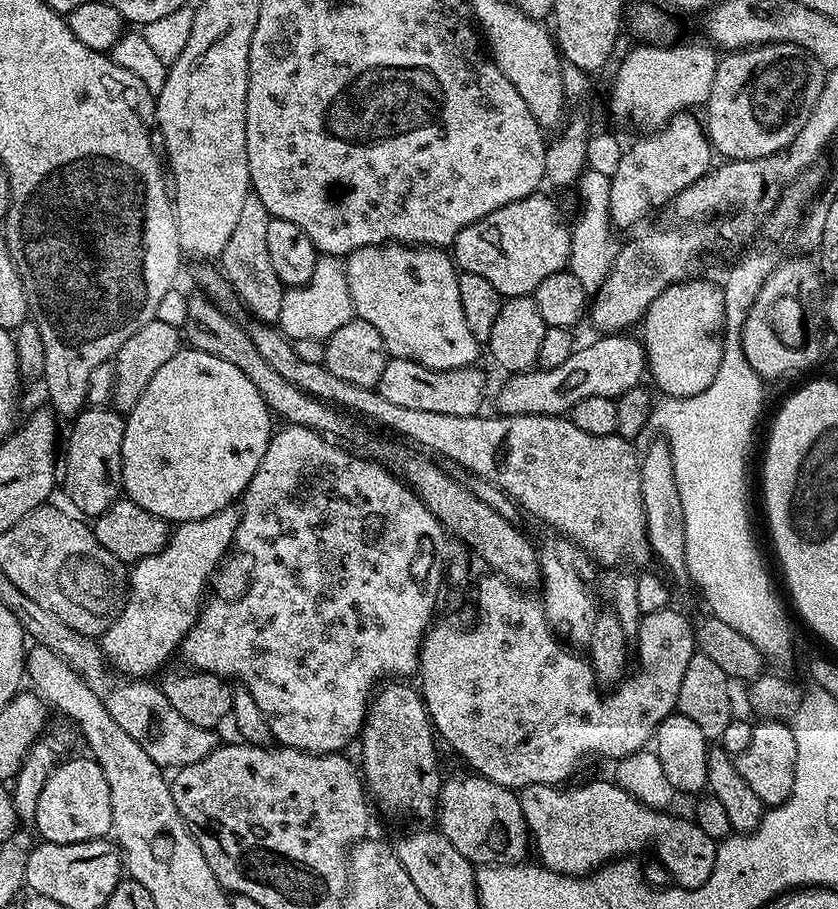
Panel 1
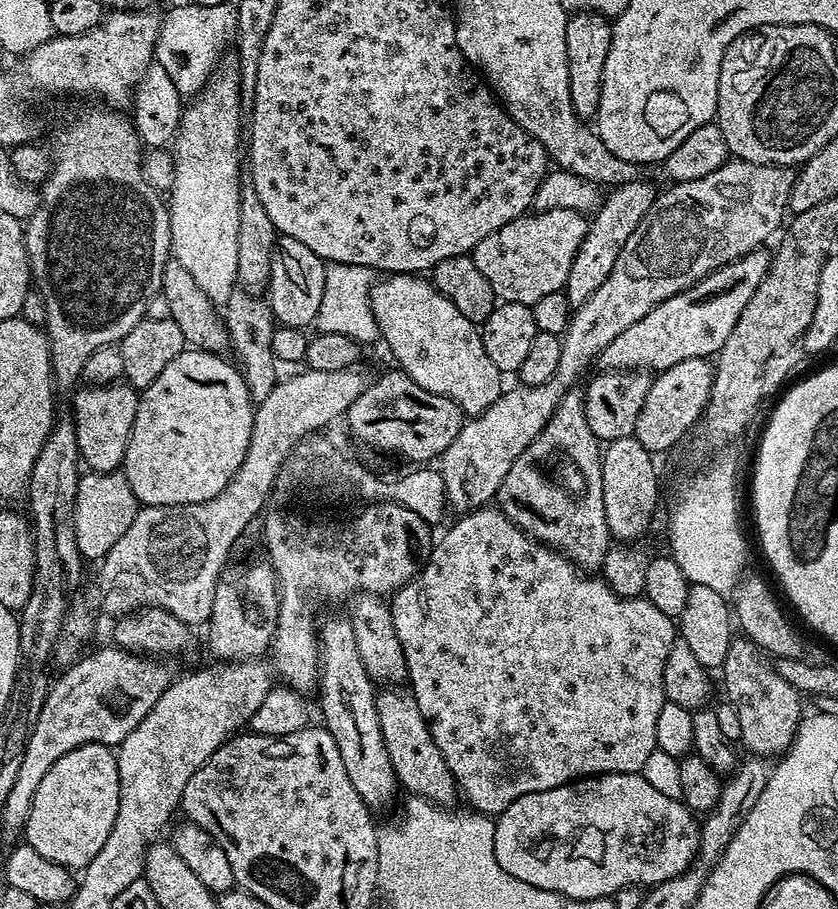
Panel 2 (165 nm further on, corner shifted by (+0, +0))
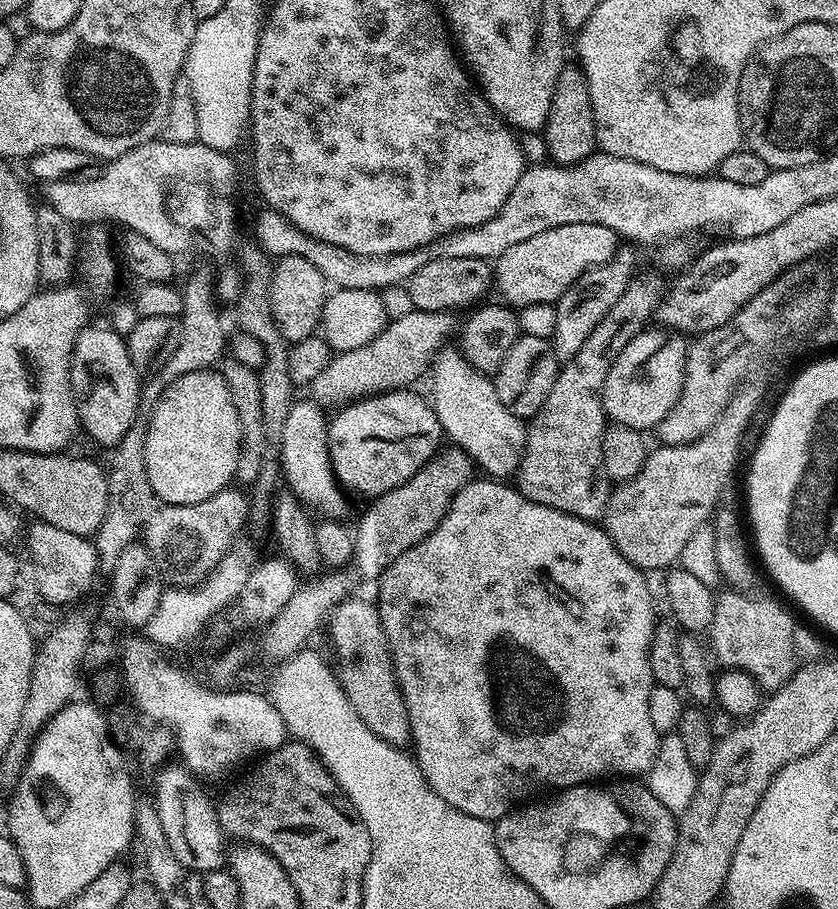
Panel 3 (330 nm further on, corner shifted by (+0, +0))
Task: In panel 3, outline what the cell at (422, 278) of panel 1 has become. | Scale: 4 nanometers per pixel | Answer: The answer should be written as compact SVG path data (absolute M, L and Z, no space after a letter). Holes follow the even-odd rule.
M456 346L440 349L432 362L431 406L436 411L440 431L462 449L481 473L492 478L508 478L520 467L528 430L521 417L510 414L498 398L496 381L487 372L478 371Z

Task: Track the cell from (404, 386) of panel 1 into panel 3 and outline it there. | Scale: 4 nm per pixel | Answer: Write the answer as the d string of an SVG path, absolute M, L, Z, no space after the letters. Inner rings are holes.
M387 390L349 402L328 421L328 453L337 480L367 498L402 486L441 451L442 433L436 411L416 390Z

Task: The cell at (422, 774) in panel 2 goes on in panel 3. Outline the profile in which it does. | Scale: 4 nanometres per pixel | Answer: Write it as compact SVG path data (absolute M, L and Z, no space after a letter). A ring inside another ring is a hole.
M344 599L332 609L326 620L326 632L328 628L328 640L332 643L332 652L336 655L334 659L334 671L336 679L340 681L340 689L346 694L350 706L378 734L380 738L397 746L404 746L411 741L410 718L406 714L406 704L400 693L400 687L396 681L396 671L392 665L392 655L388 649L388 639L384 633L384 627L380 621L380 609L375 603L368 600Z

